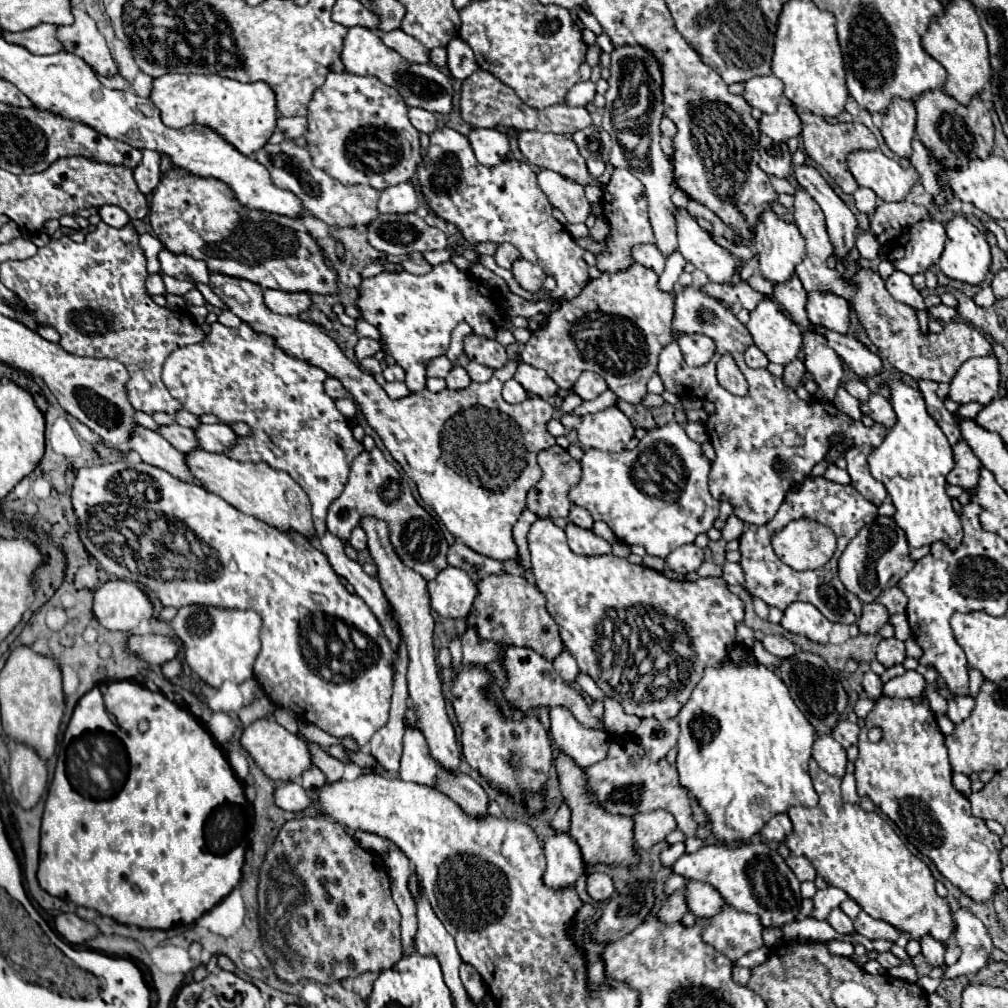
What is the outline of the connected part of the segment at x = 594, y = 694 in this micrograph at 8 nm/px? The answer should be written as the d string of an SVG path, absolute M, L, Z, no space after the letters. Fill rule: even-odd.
M580 672L580 676L578 676L578 682L576 682L592 700L596 700L596 702L604 702L606 698L604 698L604 692L596 686L596 682L590 678L590 676L586 676L586 674L582 674Z

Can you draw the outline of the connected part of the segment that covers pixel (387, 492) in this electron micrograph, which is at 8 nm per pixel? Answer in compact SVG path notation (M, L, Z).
M378 448L372 452L362 452L350 468L350 478L344 492L332 502L328 510L328 530L338 536L342 542L348 542L352 530L360 526L364 516L384 520L390 530L390 542L398 558L412 570L416 570L424 580L434 578L438 570L448 566L446 562L446 538L438 522L414 500L408 482L400 472L382 456Z

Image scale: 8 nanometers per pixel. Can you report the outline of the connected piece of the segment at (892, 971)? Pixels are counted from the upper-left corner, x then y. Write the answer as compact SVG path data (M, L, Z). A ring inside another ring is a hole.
M902 965L888 969L888 974L895 978L901 978L908 982L917 982L918 976L912 965Z

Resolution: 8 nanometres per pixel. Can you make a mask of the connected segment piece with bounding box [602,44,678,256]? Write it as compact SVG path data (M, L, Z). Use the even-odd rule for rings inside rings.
M616 46L610 52L610 78L608 92L604 94L606 106L602 114L602 128L612 136L610 164L632 172L646 190L648 214L656 236L656 246L664 256L670 256L676 248L676 218L672 194L678 190L674 182L674 166L660 148L660 118L664 112L662 104L662 70L660 62L650 50L642 46ZM632 138L632 140L630 140ZM626 148L626 150L622 150Z

